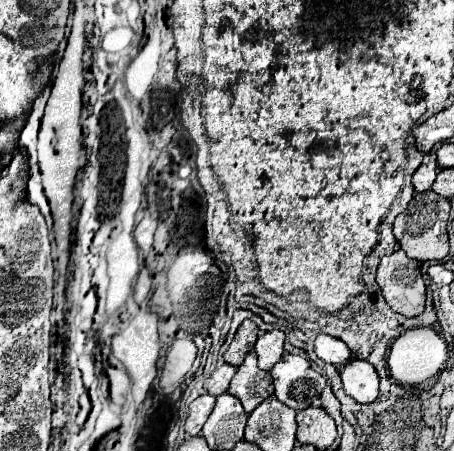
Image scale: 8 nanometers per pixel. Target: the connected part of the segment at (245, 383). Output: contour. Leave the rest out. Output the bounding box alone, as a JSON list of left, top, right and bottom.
[229,352,273,414]

